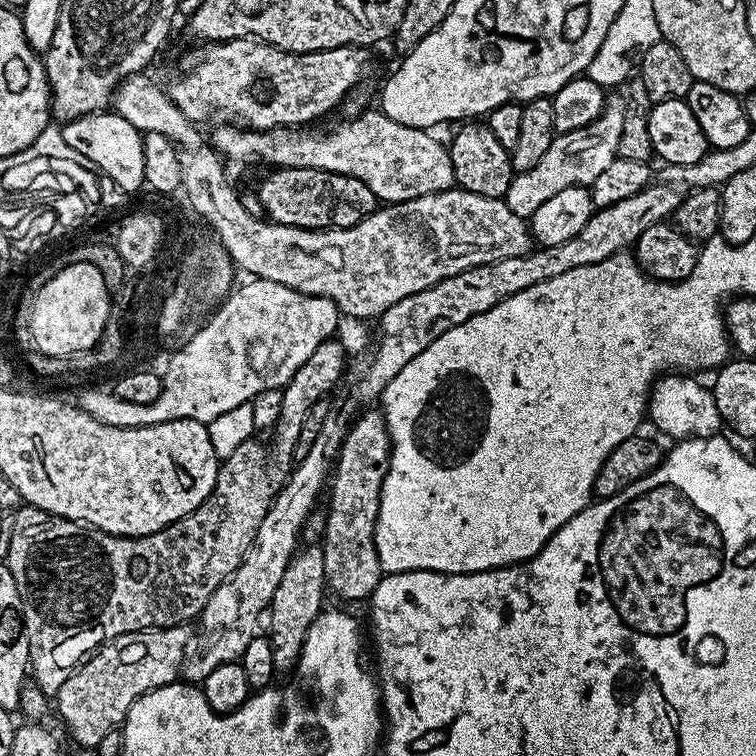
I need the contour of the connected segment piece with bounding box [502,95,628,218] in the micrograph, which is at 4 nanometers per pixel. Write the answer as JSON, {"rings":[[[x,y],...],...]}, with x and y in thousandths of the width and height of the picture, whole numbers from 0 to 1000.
{"rings":[[[806,126],[799,135],[799,144],[780,167],[742,175],[728,188],[722,205],[708,220],[694,228],[684,228],[679,231],[672,255],[664,263],[672,269],[680,283],[701,288],[717,267],[733,262],[733,257],[749,251],[754,246],[766,249],[780,246],[807,214],[816,209],[817,188],[823,183],[823,161],[828,161],[829,131],[824,126]]]}

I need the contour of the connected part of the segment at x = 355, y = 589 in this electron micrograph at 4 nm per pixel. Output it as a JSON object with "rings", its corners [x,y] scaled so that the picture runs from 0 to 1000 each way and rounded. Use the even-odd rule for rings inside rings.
{"rings":[[[507,544],[487,545],[471,556],[471,562],[462,565],[450,586],[447,602],[442,610],[442,628],[437,635],[439,657],[434,661],[434,689],[429,693],[429,770],[455,794],[481,794],[491,790],[500,775],[505,753],[500,728],[495,717],[497,687],[503,673],[503,649],[508,630],[513,626],[513,603],[519,598],[519,587],[513,583],[513,565],[508,557]]]}

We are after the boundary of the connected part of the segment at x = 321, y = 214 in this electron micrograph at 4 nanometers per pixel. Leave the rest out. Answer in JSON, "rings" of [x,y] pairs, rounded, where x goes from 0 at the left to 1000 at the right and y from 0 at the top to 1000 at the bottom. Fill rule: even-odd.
{"rings":[[[361,221],[356,228],[360,229],[341,247],[341,258],[351,287],[361,296],[403,302],[410,307],[422,307],[426,302],[462,302],[500,274],[489,246],[474,241],[474,235],[419,222]]]}

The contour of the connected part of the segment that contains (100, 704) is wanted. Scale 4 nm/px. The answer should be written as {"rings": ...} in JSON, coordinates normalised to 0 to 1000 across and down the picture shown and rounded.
{"rings":[[[231,825],[228,831],[196,831],[192,836],[173,836],[151,843],[132,853],[126,862],[120,864],[82,902],[82,907],[74,914],[71,922],[71,937],[79,940],[79,947],[90,960],[91,968],[102,979],[106,989],[131,991],[131,984],[157,964],[169,947],[172,934],[183,923],[188,923],[194,915],[213,910],[221,905],[231,905],[235,890],[243,876],[243,861],[254,847],[255,832],[249,825]]]}

